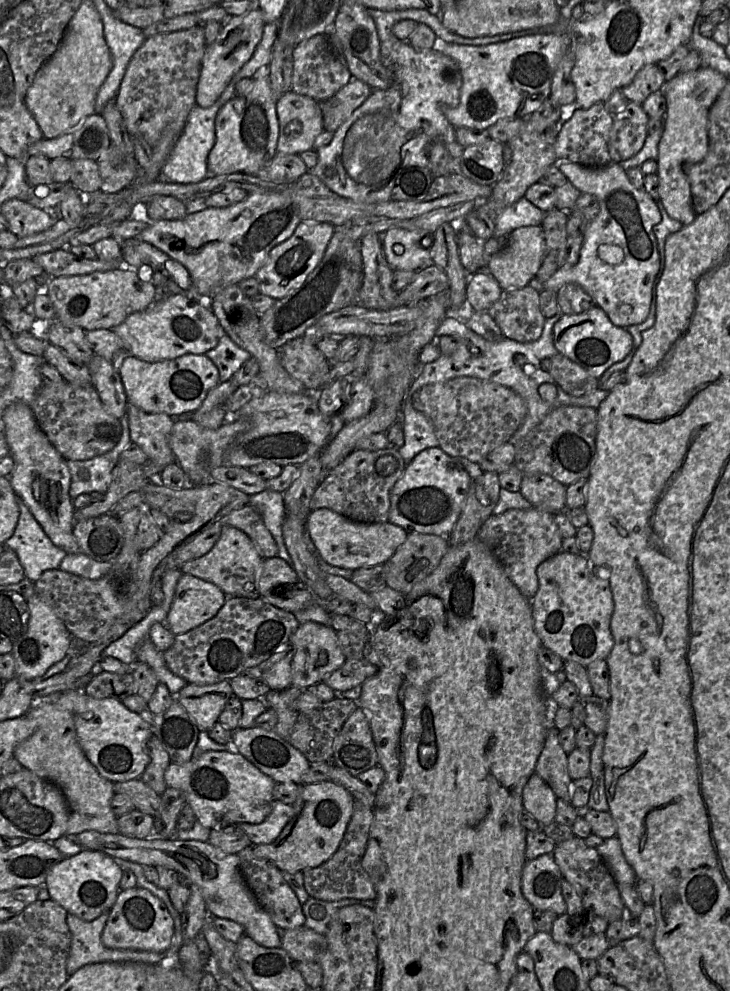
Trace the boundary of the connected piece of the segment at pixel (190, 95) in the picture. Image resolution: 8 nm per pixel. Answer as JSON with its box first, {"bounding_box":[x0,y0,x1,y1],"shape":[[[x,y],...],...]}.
{"bounding_box":[114,26,206,148],"shape":[[[202,26],[171,33],[156,34],[145,39],[143,45],[135,52],[129,62],[117,95],[114,98],[130,136],[142,135],[153,148],[160,141],[164,131],[183,132],[190,111],[194,106],[197,106],[197,84],[206,46],[205,30]]]}

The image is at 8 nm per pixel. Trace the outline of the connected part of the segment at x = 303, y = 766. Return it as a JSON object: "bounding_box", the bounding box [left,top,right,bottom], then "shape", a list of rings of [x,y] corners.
{"bounding_box":[232,726,310,805],"shape":[[[255,726],[247,729],[239,727],[233,731],[232,742],[239,754],[273,780],[273,801],[291,805],[296,801],[304,786],[303,775],[310,767],[310,762],[296,748],[274,730]]]}

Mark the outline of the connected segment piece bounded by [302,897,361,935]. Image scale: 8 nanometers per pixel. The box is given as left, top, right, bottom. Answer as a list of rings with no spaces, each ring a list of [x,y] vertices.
[[[309,897],[302,905],[305,916],[304,925],[318,933],[324,934],[334,914],[342,907],[359,904],[358,899],[341,899],[339,901],[323,901]]]

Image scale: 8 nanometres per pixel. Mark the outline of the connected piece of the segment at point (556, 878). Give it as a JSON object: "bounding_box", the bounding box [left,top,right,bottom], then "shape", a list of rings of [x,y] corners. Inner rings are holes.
{"bounding_box":[522,853,567,914],"shape":[[[553,853],[527,860],[522,872],[523,895],[534,910],[565,914],[567,905],[562,892],[563,878]]]}

